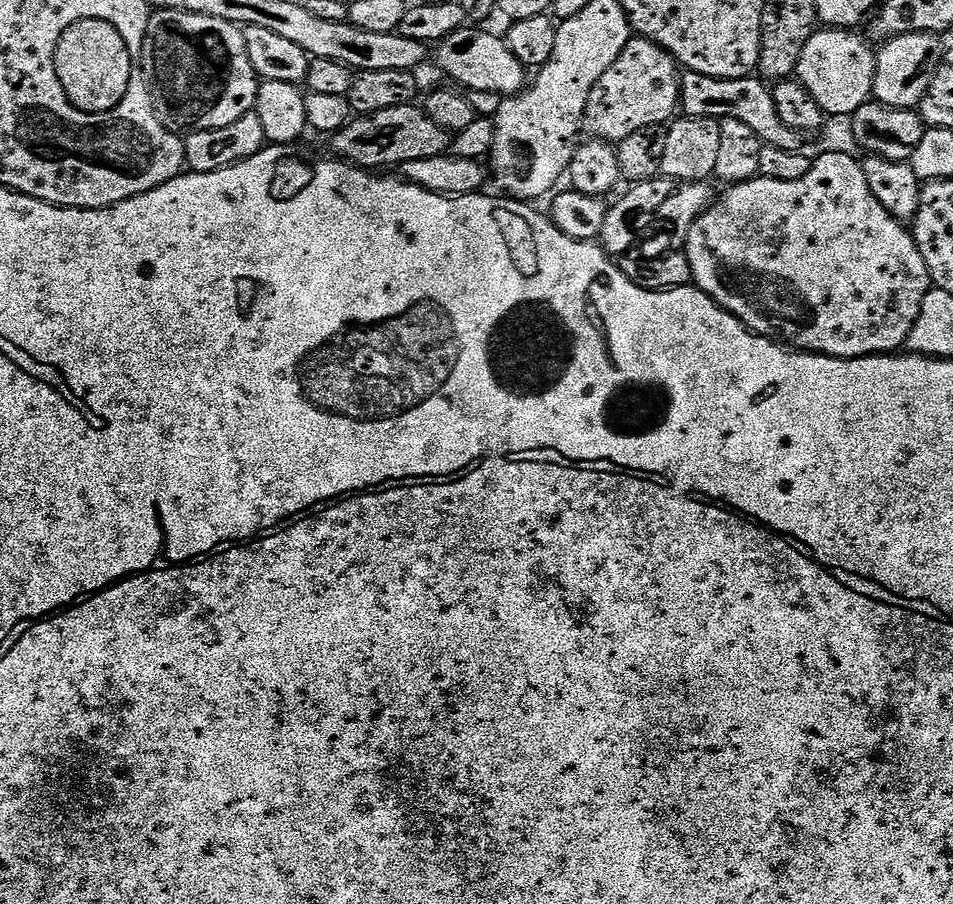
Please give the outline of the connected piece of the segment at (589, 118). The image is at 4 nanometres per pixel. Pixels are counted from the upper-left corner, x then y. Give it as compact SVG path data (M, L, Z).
M643 38L629 40L614 66L610 66L610 70L598 78L594 90L590 90L583 127L587 131L589 128L595 139L618 142L634 134L634 130L655 124L667 125L681 107L680 77L676 61L662 46Z

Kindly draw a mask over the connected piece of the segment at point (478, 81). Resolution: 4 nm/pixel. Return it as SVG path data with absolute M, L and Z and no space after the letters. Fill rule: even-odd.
M465 26L452 32L435 45L434 60L435 56L437 66L453 80L453 85L461 89L496 92L503 98L515 96L526 87L524 65L518 62L518 58L514 58L503 39L484 33L480 26Z

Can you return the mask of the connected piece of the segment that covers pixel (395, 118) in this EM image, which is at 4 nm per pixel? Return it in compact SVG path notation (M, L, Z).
M415 103L390 106L390 110L378 110L367 114L357 115L348 121L344 128L331 133L333 153L347 158L351 163L369 170L392 170L392 167L403 166L406 162L414 162L417 158L434 158L445 155L451 149L452 136L447 129L438 126L430 114L424 112L423 107Z

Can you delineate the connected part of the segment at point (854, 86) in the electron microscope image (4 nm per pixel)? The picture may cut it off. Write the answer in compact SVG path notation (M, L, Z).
M827 26L813 31L796 67L795 79L800 80L810 94L814 94L814 102L818 102L829 117L851 117L862 105L869 103L872 96L876 52L871 48L873 45L867 39L864 41L858 33L856 30Z

